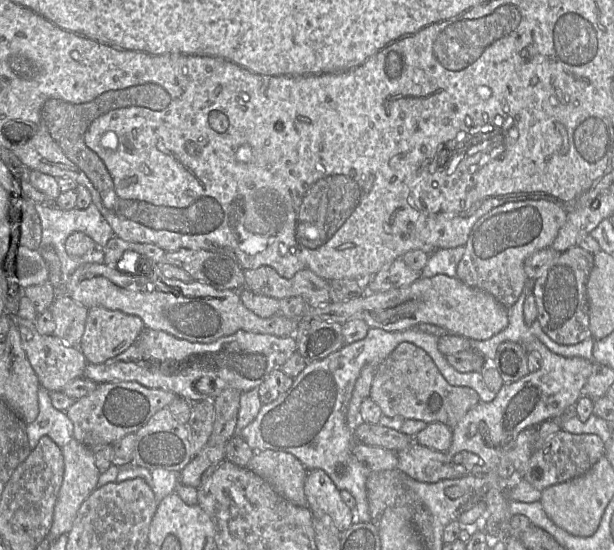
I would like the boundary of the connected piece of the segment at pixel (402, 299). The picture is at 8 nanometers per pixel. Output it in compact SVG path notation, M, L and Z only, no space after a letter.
M437 274L435 276L428 277L428 278L419 278L417 281L413 282L412 284L408 286L395 288L388 291L384 291L384 292L375 292L375 293L366 292L364 295L360 297L349 299L347 301L342 301L342 302L330 301L327 304L323 304L318 307L308 307L305 312L305 315L313 316L314 318L318 318L328 322L338 322L340 324L343 324L349 320L360 319L360 320L363 320L370 328L381 328L386 331L403 331L403 330L415 328L418 324L421 324L421 323L429 323L429 324L437 325L446 329L448 331L448 334L463 336L472 340L489 339L492 336L496 335L497 333L499 333L500 331L502 331L503 329L505 329L509 322L507 307L501 304L494 296L492 296L490 293L485 292L483 290L466 285L457 277L450 277L445 274Z

